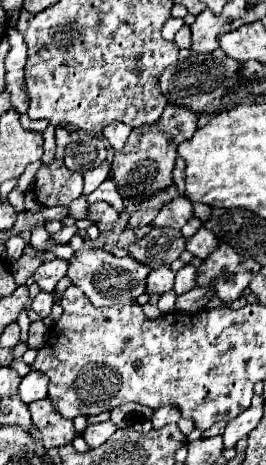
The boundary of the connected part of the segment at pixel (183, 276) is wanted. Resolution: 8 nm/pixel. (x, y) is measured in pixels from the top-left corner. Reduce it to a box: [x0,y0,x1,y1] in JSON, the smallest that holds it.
[174,266,198,294]

